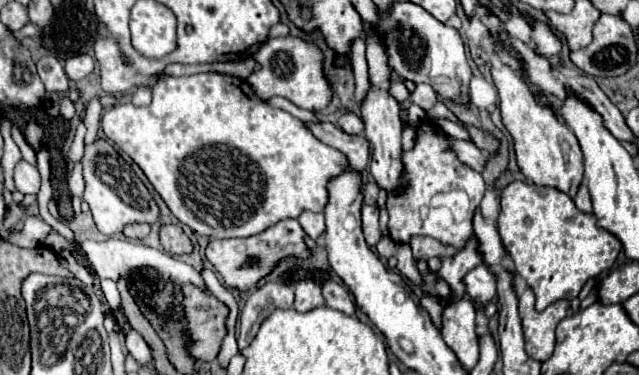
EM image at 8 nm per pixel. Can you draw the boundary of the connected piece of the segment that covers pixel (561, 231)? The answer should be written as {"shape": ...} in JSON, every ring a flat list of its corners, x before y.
{"shape":[[513,181,501,191,497,227,515,263,515,273,527,281,537,297,537,311,543,311,559,299,577,297,587,279,615,265,621,251,619,239,597,227,593,213,579,211,565,193,553,187,537,187,523,181]]}

